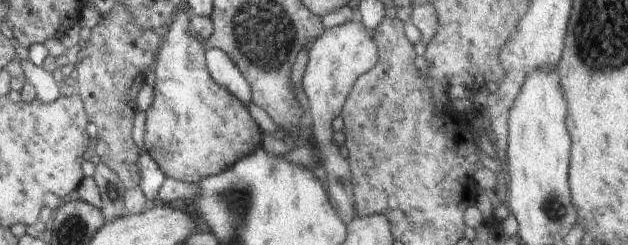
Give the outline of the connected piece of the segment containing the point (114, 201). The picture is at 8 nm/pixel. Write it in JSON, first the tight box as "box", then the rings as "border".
{"box":[93,163,125,223],"border":[[[106,163],[98,164],[95,167],[93,178],[96,180],[101,194],[101,211],[105,222],[109,223],[122,215],[125,188],[122,184],[122,178]]]}

